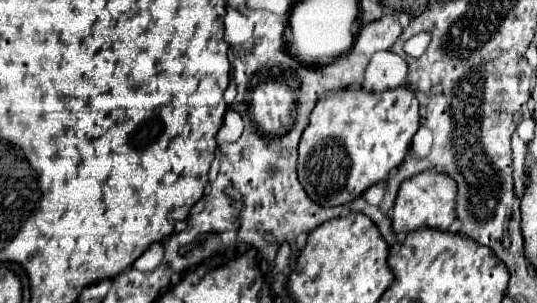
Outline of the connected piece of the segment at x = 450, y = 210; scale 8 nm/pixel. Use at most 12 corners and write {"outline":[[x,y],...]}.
{"outline":[[427,169],[401,183],[393,231],[449,229],[457,183]]}

